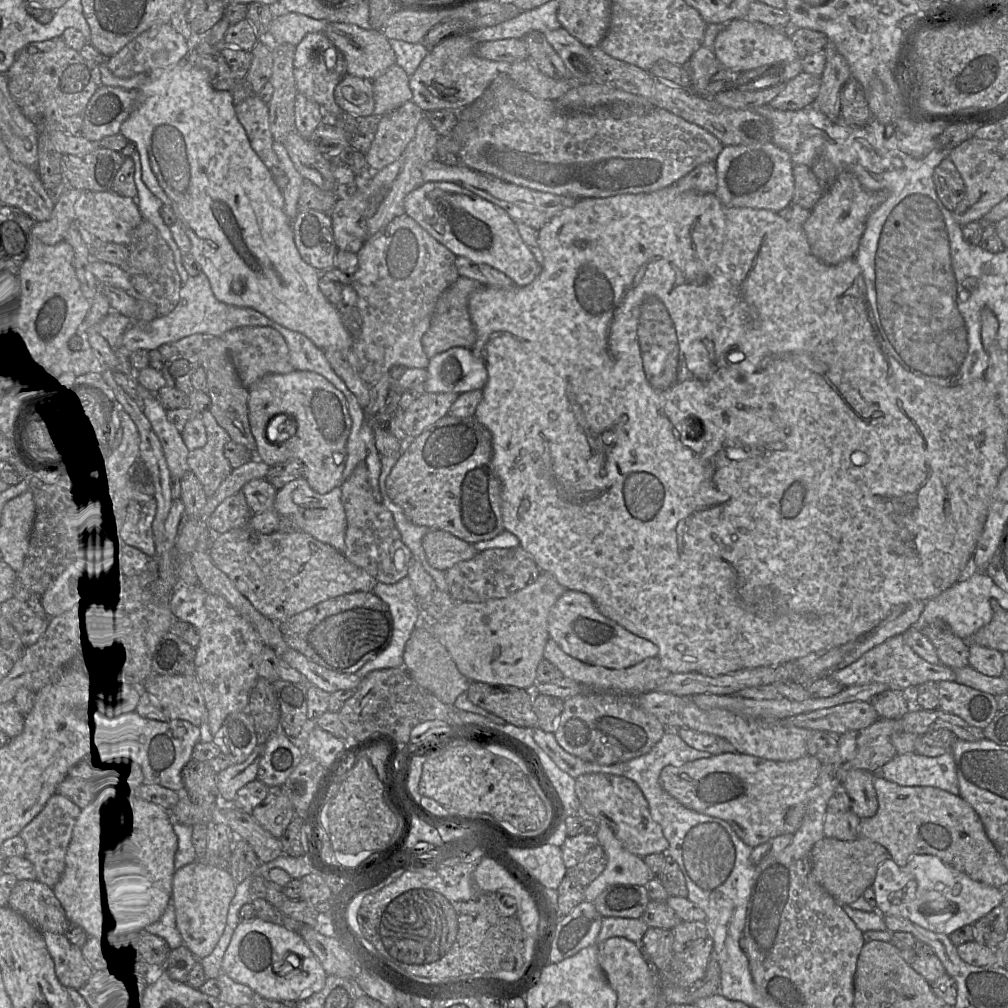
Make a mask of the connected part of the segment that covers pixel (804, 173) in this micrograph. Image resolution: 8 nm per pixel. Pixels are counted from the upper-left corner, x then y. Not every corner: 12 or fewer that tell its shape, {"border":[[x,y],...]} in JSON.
{"border":[[794,165],[792,202],[812,211],[824,193],[812,168]]}

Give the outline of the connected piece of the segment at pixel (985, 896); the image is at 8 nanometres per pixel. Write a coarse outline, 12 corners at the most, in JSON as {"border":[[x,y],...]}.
{"border":[[934,855],[872,886],[878,913],[948,936],[1005,901]]}

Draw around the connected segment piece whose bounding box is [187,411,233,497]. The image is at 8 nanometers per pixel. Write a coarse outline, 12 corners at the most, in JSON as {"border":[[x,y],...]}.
{"border":[[201,414],[207,442],[187,464],[212,496],[233,470],[224,456],[229,434]]}

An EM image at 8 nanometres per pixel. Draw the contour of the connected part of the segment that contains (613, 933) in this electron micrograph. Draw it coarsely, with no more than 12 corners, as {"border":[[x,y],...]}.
{"border":[[603,917],[596,944],[624,937],[642,949],[641,918]]}

